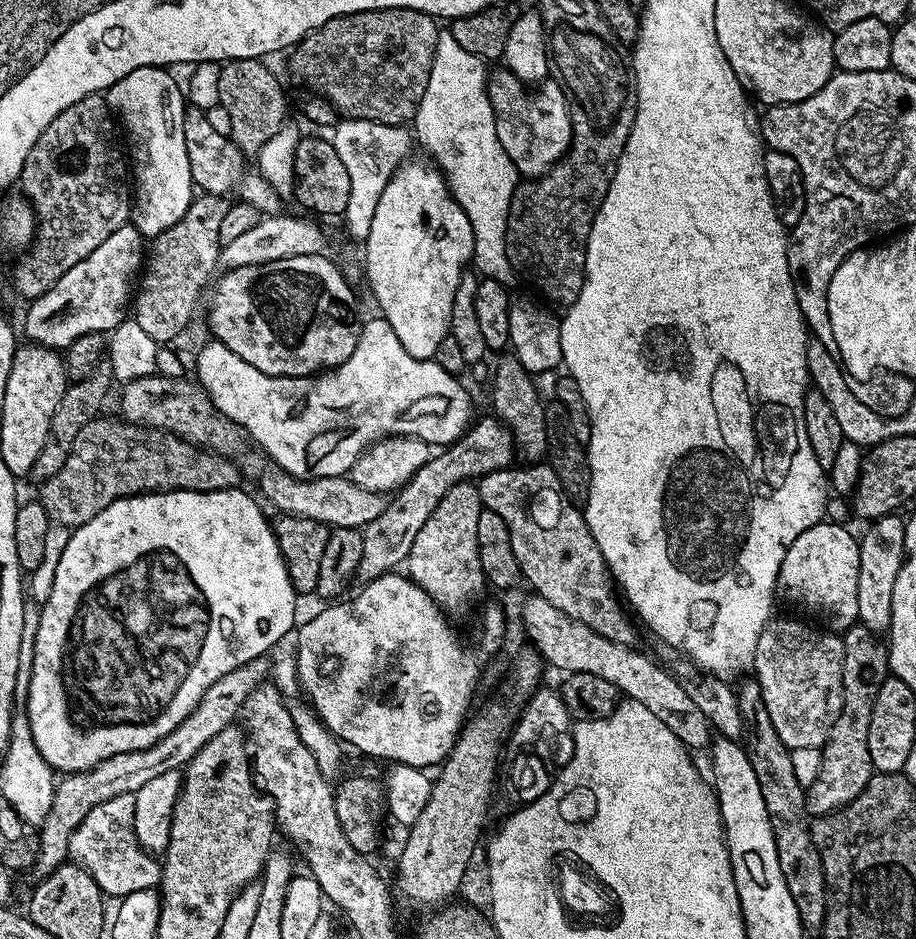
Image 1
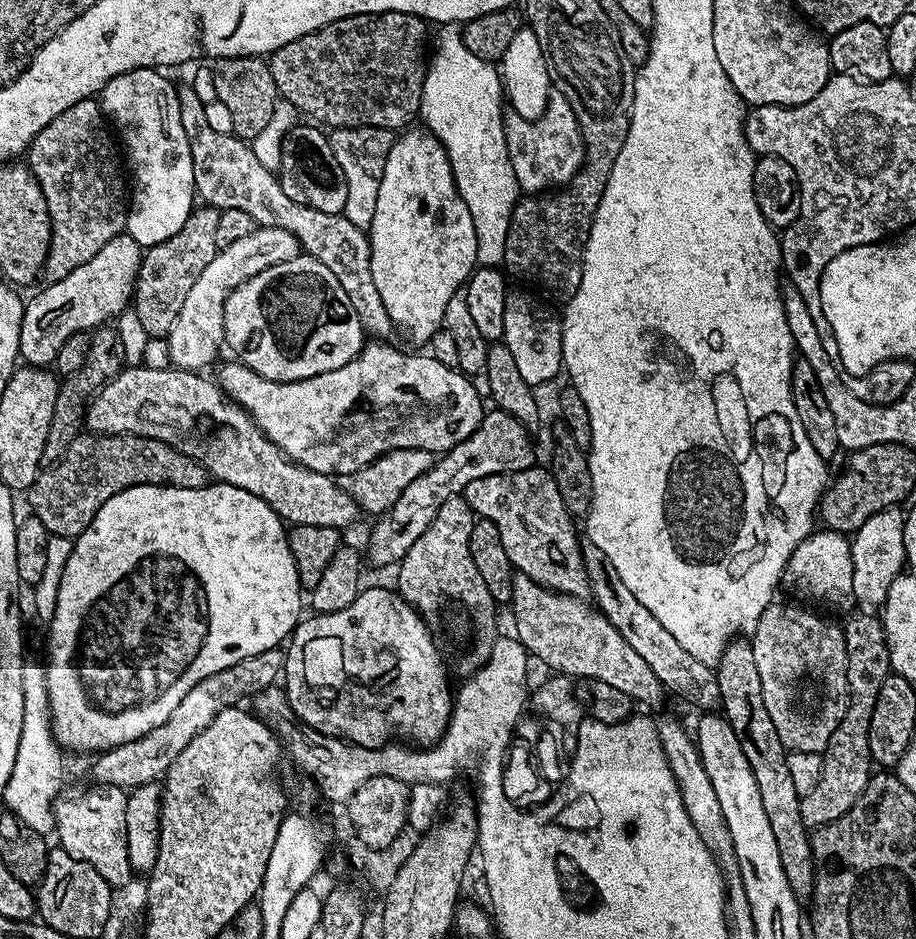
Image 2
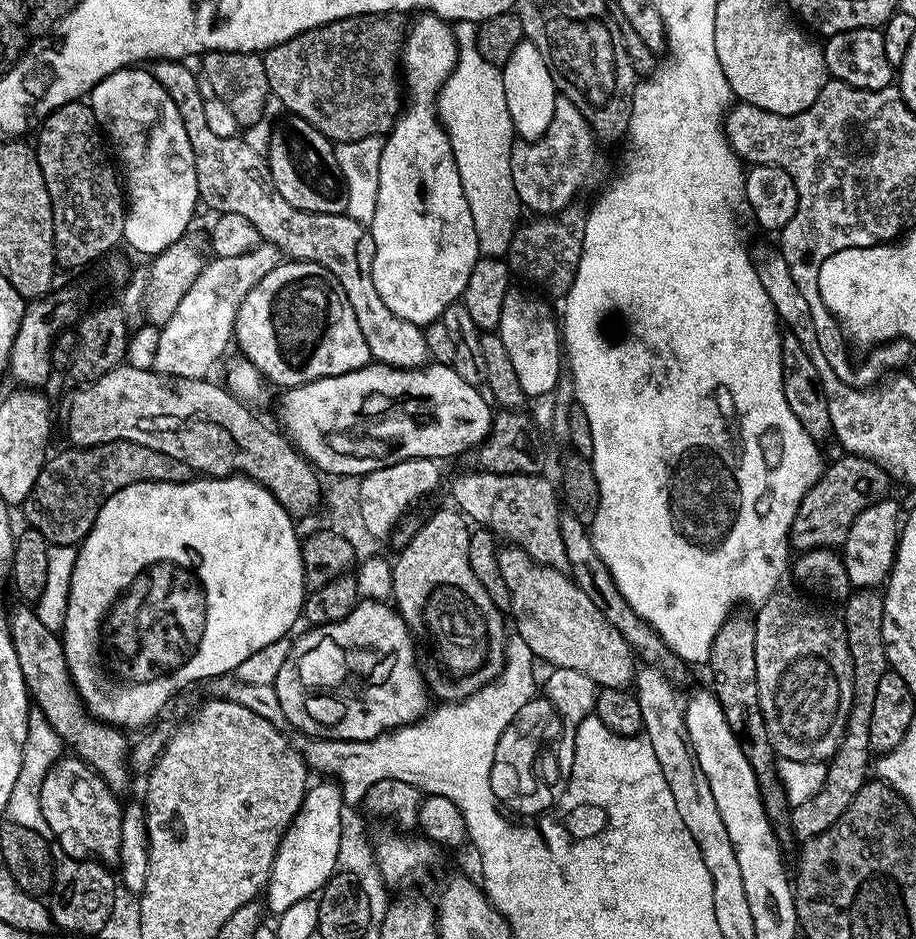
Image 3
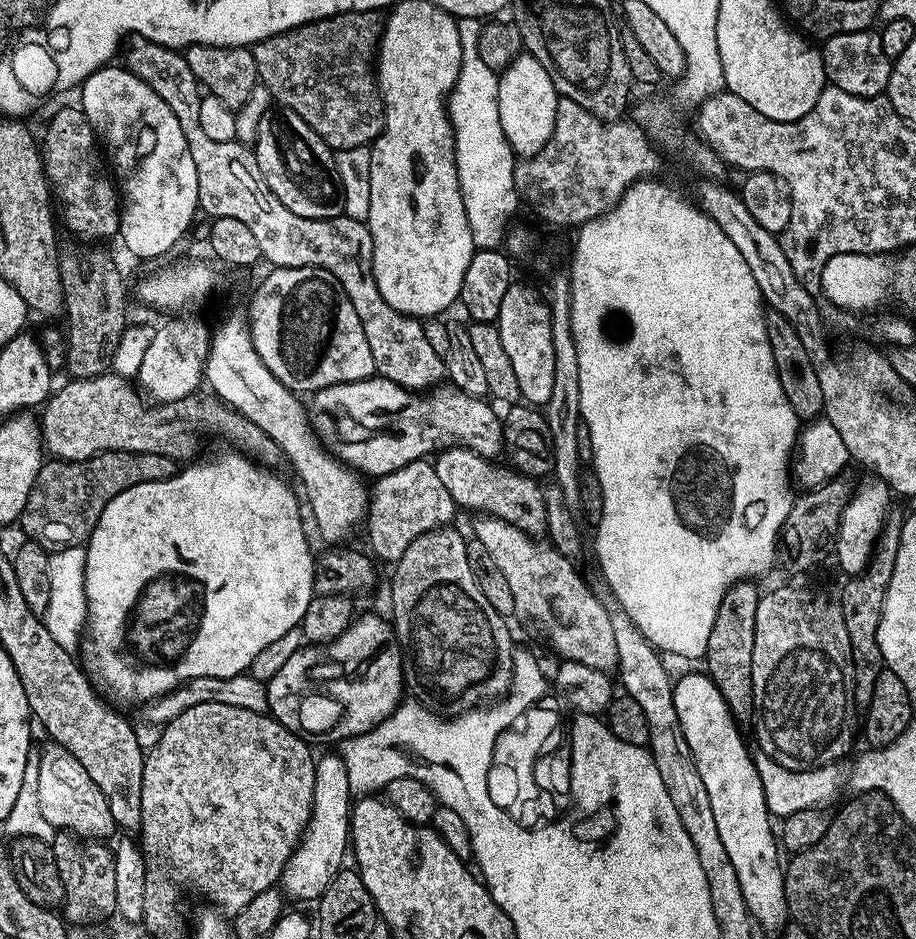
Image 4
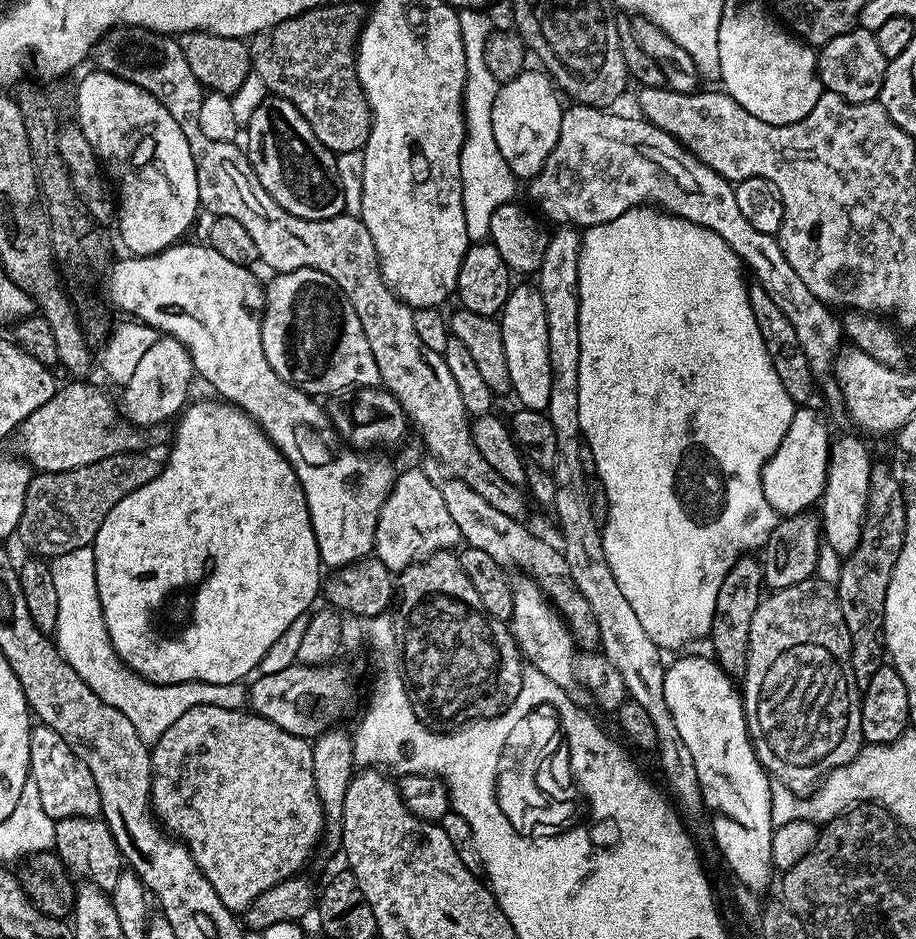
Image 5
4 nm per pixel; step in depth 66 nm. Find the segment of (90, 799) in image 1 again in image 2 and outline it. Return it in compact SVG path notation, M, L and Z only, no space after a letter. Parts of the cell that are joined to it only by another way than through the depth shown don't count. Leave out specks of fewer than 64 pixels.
M280 648L262 650L262 654L254 654L254 658L242 658L242 662L234 662L226 670L218 670L218 674L210 674L210 678L202 678L182 702L178 702L174 714L162 722L162 726L154 726L150 734L142 734L142 738L134 738L134 742L126 742L122 746L114 746L108 751L99 753L92 764L92 776L97 785L109 788L131 790L143 784L155 784L168 771L169 766L214 722L214 718L222 710L239 705L240 700L253 698L260 691L275 685L284 671L284 652Z

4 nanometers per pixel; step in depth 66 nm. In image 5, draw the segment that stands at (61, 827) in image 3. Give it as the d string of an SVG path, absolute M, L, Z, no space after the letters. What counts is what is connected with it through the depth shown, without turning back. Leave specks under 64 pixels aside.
M37 723L30 734L30 779L38 785L38 798L42 798L42 810L54 821L71 816L100 816L100 795L94 782L94 774L86 770L82 762L66 746L62 734L50 730L50 726Z

